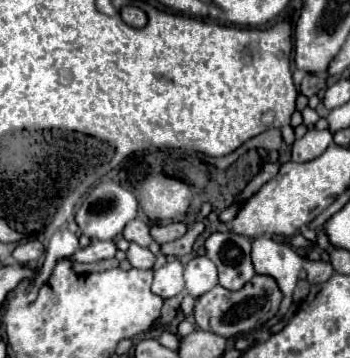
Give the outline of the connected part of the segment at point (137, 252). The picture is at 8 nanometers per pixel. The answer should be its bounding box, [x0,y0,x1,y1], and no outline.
[127,244,155,270]

